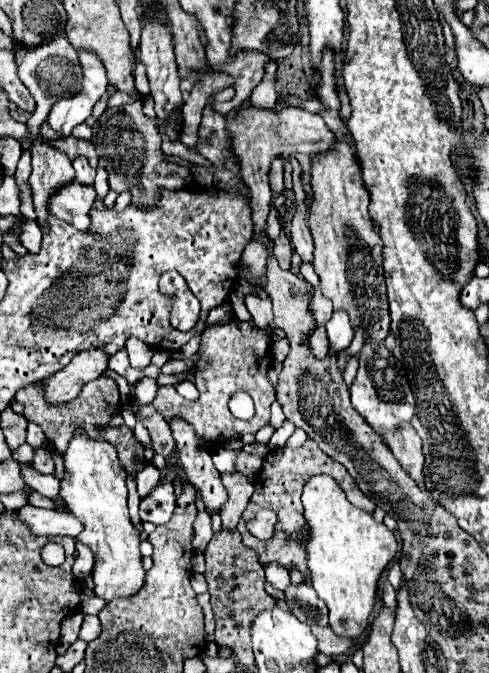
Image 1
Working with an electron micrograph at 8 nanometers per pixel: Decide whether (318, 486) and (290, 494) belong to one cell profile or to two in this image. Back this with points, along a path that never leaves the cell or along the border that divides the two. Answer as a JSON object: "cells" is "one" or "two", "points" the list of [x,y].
{"cells":"two","points":[[309,530],[307,520],[304,518],[301,495],[304,484],[314,476],[320,474],[332,476],[346,493],[347,499],[354,504]]}

